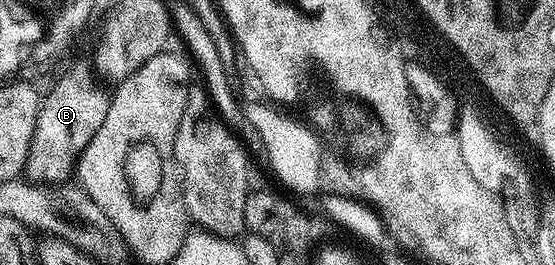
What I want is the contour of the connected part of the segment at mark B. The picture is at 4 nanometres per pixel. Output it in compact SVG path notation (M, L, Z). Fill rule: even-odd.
M86 67L63 72L61 80L46 95L44 92L40 100L24 169L24 174L35 184L64 184L74 174L83 149L87 149L91 137L99 133L99 125L107 117L110 92L97 87L94 74Z

